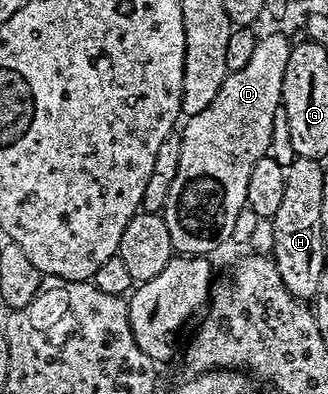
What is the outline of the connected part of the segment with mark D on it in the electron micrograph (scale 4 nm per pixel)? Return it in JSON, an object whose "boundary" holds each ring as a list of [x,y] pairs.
{"boundary":[[[270,24],[257,33],[257,38],[249,60],[237,70],[228,69],[212,102],[198,112],[189,113],[188,119],[181,125],[182,165],[180,174],[176,174],[176,183],[172,185],[164,215],[168,226],[172,226],[176,242],[183,249],[214,248],[231,235],[237,214],[246,206],[248,177],[252,175],[256,162],[271,155],[272,126],[276,122],[276,114],[284,108],[284,78],[288,74],[288,65],[292,63],[292,54],[296,54],[299,44],[295,41],[294,28],[286,24]]]}

